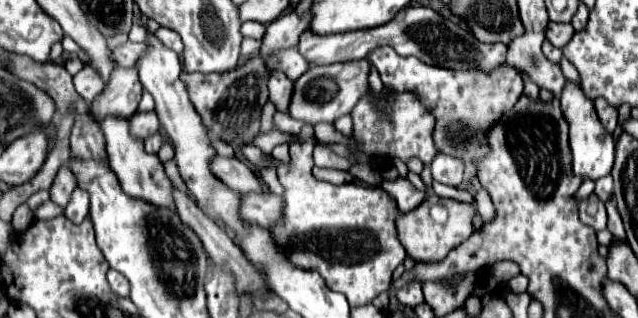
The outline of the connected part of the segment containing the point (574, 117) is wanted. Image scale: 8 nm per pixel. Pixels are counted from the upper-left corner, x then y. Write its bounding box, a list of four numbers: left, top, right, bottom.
[559,80,615,180]

